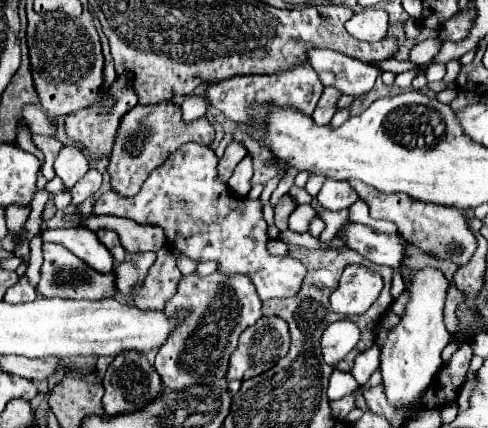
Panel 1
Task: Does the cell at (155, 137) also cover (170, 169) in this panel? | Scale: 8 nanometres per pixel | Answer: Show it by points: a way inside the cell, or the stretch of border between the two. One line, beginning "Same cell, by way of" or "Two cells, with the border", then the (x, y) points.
Two cells, with the border (122, 194), (124, 197), (136, 196), (143, 187), (148, 175), (155, 168), (161, 166), (183, 144), (197, 143), (210, 146)

